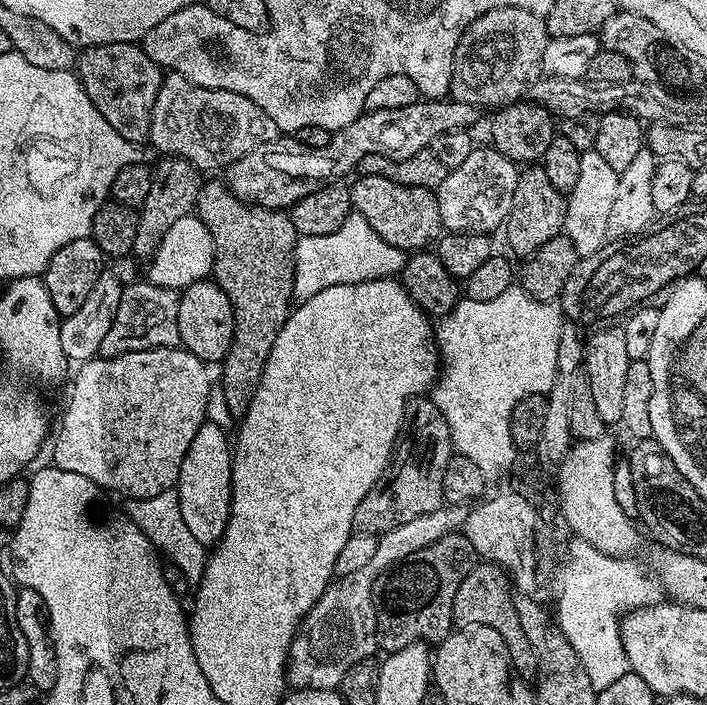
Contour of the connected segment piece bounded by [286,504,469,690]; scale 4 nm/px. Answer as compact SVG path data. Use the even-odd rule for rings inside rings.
M449 504L430 514L422 514L422 518L414 518L414 522L391 528L379 537L377 549L366 566L349 576L333 579L319 602L304 617L292 639L288 651L287 683L293 689L339 689L346 672L354 665L371 659L372 651L377 651L376 599L373 594L377 578L410 554L438 542L450 532L463 529L468 514L467 507Z

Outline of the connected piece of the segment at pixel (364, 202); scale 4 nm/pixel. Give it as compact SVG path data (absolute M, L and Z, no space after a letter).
M360 176L350 184L352 207L372 227L378 238L386 238L390 246L398 246L405 254L435 245L442 235L435 191L418 186L402 186L390 178Z

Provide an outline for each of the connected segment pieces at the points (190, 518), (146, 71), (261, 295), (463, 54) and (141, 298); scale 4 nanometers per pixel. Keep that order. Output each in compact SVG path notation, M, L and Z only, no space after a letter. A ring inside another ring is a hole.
M206 420L198 428L198 433L194 434L194 439L190 442L176 479L175 490L179 496L179 512L182 514L182 520L192 536L206 548L214 546L220 540L232 510L232 453L230 438L229 436L227 438L223 428L212 420Z
M139 43L94 44L83 49L78 56L80 84L86 90L90 102L130 143L140 146L148 140L154 102L164 83L165 73L153 62ZM80 64L80 68L79 68Z
M212 180L203 185L200 197L196 199L195 215L208 227L212 235L214 259L211 275L214 283L230 298L230 306L234 310L234 338L227 356L222 361L224 373L220 376L220 384L224 387L224 404L228 412L235 418L242 418L250 406L256 393L258 382L262 378L262 370L266 366L266 358L270 358L270 350L274 346L274 338L282 330L288 320L288 314L294 307L294 274L296 273L296 241L298 233L291 215L278 208L258 208L255 204L244 204L228 188L227 183Z
M499 8L482 14L469 28L463 29L458 37L456 66L450 89L451 99L472 103L481 110L495 110L521 99L531 84L542 76L542 54L549 39L550 35L543 16L535 16L534 13L521 8ZM468 64L480 71L480 77L472 76L468 80Z
M147 282L132 285L129 283L118 302L114 322L110 322L110 330L106 330L106 338L102 338L99 355L121 356L127 352L141 352L151 348L181 347L178 334L179 301L180 292L177 289L154 286Z

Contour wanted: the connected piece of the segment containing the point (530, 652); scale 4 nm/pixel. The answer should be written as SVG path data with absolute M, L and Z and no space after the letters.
M477 562L470 574L466 574L462 586L458 586L454 616L461 625L481 624L498 630L508 647L513 669L520 671L521 668L524 672L535 673L538 668L536 651L530 646L530 638L526 638L526 630L522 630L516 602L517 597L514 595L514 585L509 573L499 564Z

